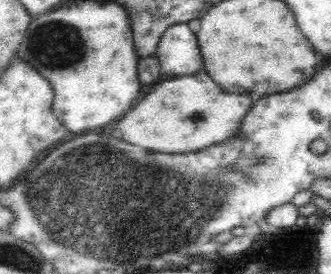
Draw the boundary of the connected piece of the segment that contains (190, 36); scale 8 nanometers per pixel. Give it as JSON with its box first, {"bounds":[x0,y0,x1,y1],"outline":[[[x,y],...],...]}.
{"bounds":[155,23,204,78],"outline":[[[177,23],[166,29],[155,55],[161,75],[166,78],[195,75],[204,69],[197,35],[187,23]]]}

